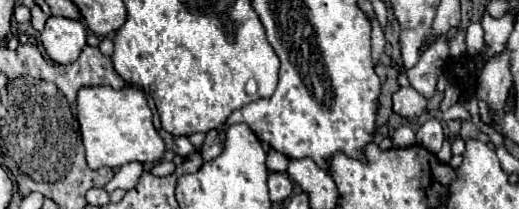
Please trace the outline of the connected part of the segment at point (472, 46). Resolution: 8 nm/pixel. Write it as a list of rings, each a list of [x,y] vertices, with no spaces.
[[[480,22],[470,24],[468,30],[466,30],[466,48],[468,48],[468,54],[476,56],[482,50],[482,46],[484,46],[484,32],[482,32]]]

